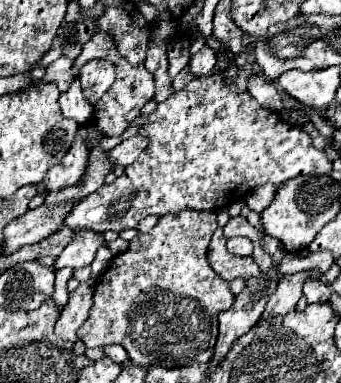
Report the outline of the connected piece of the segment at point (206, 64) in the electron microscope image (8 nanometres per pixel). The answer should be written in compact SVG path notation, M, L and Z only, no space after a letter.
M205 44L205 46L203 46L203 50L199 50L197 54L193 54L193 56L191 56L191 60L187 62L187 66L185 66L185 68L187 68L195 78L203 78L203 76L211 74L211 70L213 70L213 66L215 66L215 62L217 62L215 52Z

